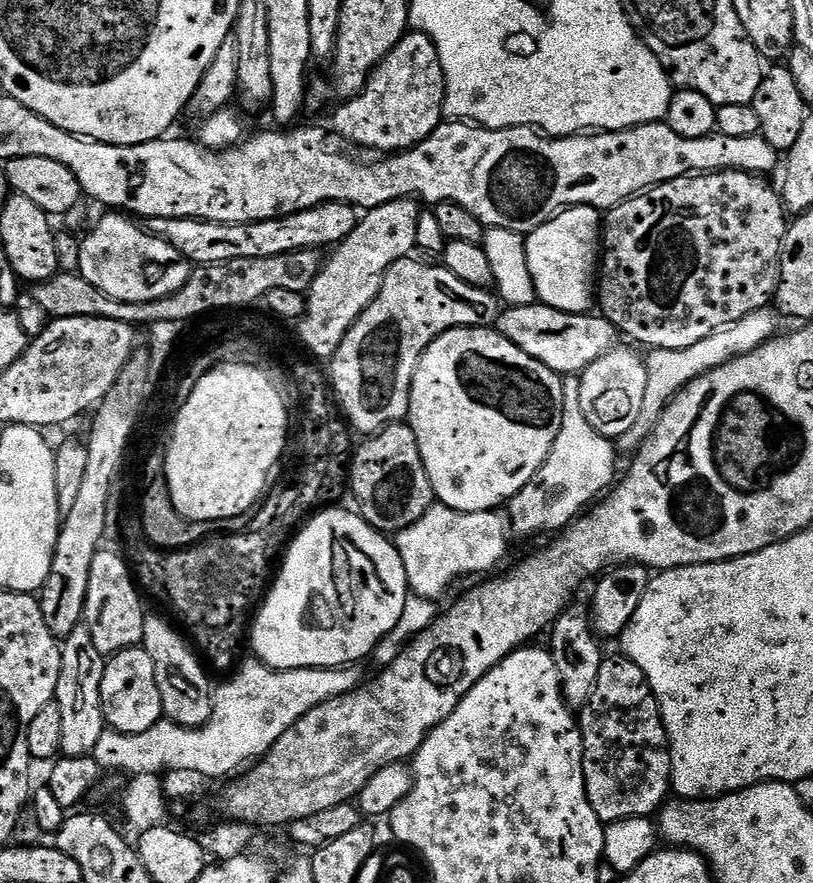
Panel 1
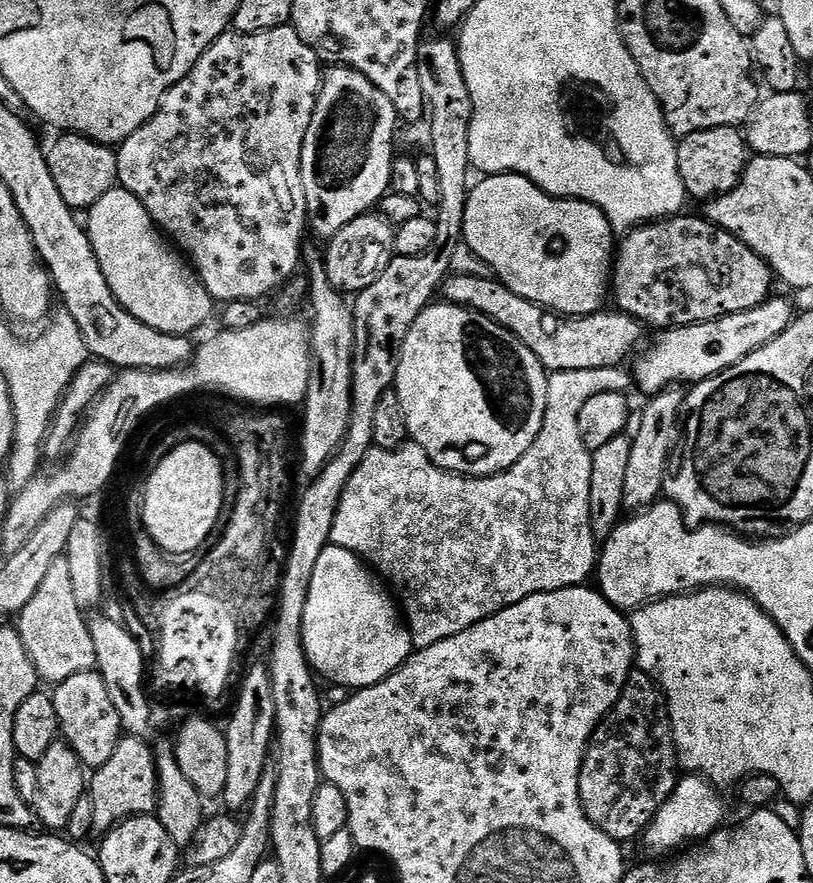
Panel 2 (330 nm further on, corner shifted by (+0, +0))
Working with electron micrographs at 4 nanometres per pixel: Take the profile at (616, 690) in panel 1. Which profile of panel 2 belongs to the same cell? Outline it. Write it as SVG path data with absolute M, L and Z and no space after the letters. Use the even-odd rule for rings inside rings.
M634 670L629 674L618 702L601 720L584 751L584 765L580 767L580 801L584 813L598 830L602 830L602 834L612 840L625 842L635 836L636 839L643 837L648 823L676 789L677 779L678 757L667 703L655 679L645 672Z

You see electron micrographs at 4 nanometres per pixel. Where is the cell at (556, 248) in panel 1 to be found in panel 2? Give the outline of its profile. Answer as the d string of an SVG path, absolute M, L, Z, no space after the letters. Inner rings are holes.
M505 174L503 176L485 175L480 181L471 185L466 202L466 218L464 219L464 238L463 243L468 245L470 251L478 254L482 262L486 262L494 273L495 279L501 284L505 284L514 294L526 298L530 302L540 305L541 308L549 309L563 317L566 316L592 316L605 307L604 299L610 296L610 281L614 271L614 229L612 223L602 214L598 206L588 204L585 200L562 200L543 192L541 188L532 180L527 180L525 176L514 176Z

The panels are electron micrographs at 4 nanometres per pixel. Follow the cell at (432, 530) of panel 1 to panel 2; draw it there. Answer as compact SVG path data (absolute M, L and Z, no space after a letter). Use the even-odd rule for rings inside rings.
M627 367L599 368L598 370L562 370L553 372L548 378L546 390L546 414L542 422L542 430L538 438L534 438L534 446L522 454L522 458L506 471L499 472L497 476L460 476L456 472L447 472L439 468L428 457L422 446L411 442L395 452L382 450L375 446L366 454L366 458L354 470L342 498L338 502L338 510L334 514L331 543L337 548L350 550L361 560L367 562L377 573L381 572L390 583L396 587L395 595L398 597L399 607L402 609L403 619L412 636L413 649L429 648L446 638L454 638L454 634L462 634L468 628L473 628L478 622L498 614L503 608L514 606L534 594L553 592L563 588L575 588L583 585L588 575L595 573L598 568L598 541L594 538L590 526L590 470L592 469L592 453L582 442L582 434L578 434L578 414L582 414L582 406L594 398L594 394L603 392L629 391L634 384L634 376Z

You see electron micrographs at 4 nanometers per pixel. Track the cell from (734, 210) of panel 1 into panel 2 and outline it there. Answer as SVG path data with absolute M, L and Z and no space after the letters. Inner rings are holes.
M681 214L631 229L623 237L624 245L615 249L614 271L610 281L614 300L616 296L615 307L649 329L685 328L738 314L742 310L754 310L754 306L765 304L773 295L774 273L762 257L734 238L734 234L722 230L708 219L700 217L699 220L696 216L688 215Z

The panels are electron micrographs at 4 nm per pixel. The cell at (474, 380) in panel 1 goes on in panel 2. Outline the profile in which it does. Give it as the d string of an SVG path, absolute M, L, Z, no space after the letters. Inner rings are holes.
M433 302L418 314L400 351L394 391L402 402L411 443L422 446L439 468L460 476L497 476L534 446L546 414L549 373L518 337L471 308Z

